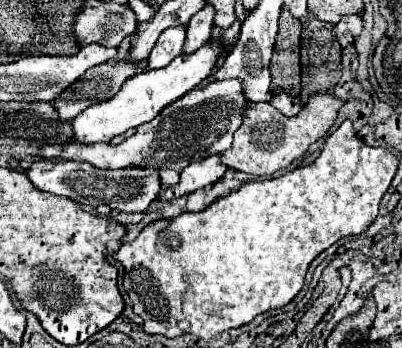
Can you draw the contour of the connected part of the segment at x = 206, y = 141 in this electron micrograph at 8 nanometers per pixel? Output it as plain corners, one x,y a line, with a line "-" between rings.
241,79
213,81
205,89
193,89
193,93
185,93
185,97
177,99
173,105
167,105
153,121
137,127
135,135
131,135
119,145
111,143
81,145
71,141
61,145
43,145
39,147
39,155
45,159
87,161
101,169
121,169
137,165
137,167
181,171
193,161
201,161
211,155
221,155
227,149
231,149
233,133
241,127
245,109
249,109
249,101
243,95

